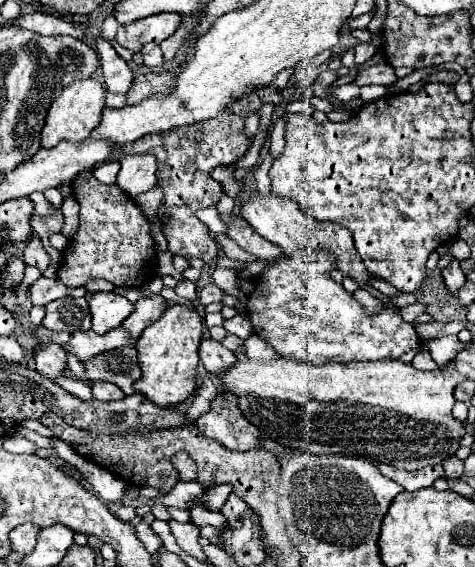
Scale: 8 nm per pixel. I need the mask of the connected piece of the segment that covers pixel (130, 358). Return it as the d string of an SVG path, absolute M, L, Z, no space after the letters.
M115 348L83 364L87 368L87 376L91 382L105 380L117 384L127 396L137 394L135 382L141 378L141 366L135 348Z

